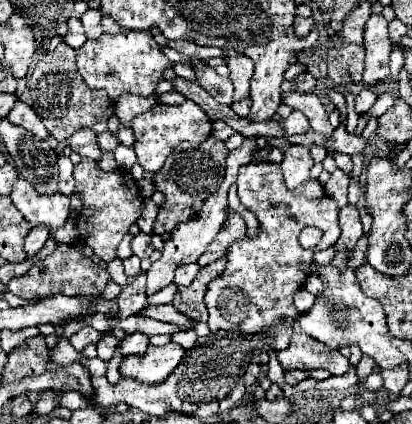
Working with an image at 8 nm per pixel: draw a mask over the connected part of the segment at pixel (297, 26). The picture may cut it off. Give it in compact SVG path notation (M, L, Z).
M296 17L294 19L294 31L296 31L298 37L306 37L312 31L312 27L314 27L314 19L312 17L310 19L304 19L304 17Z

